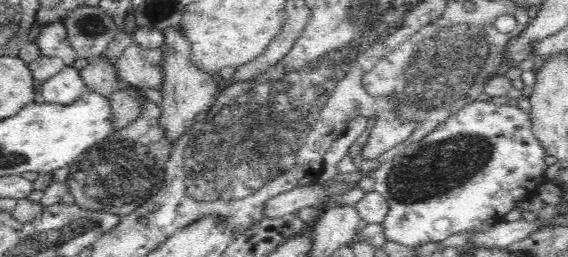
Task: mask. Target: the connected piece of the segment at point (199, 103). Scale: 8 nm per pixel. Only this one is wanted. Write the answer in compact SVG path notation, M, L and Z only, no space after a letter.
M167 27L163 29L166 41L162 45L164 50L164 62L162 63L162 73L164 81L159 88L160 115L159 126L163 131L163 136L176 146L182 133L186 133L196 124L196 115L208 110L217 98L218 85L212 79L210 73L198 69L191 58L190 42L179 32L179 28Z

